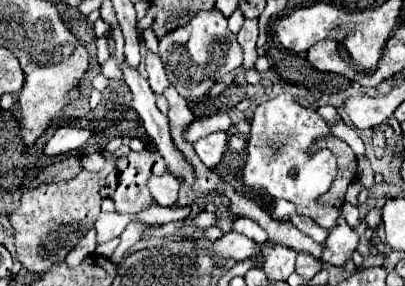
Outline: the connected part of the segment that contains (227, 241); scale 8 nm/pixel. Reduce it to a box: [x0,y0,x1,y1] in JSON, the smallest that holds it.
[214,232,264,262]

